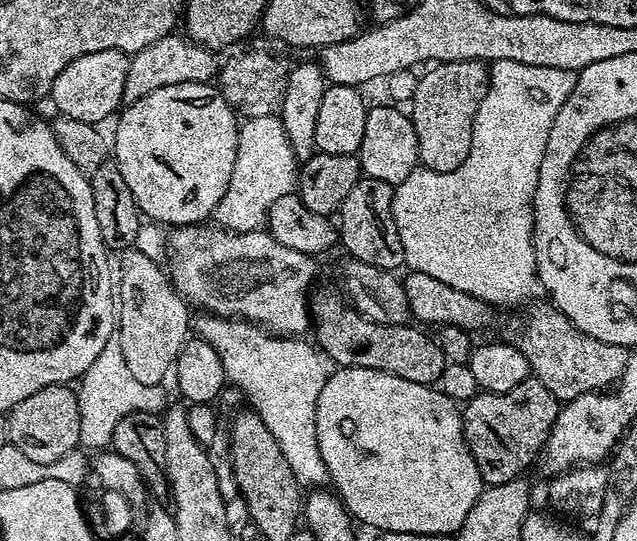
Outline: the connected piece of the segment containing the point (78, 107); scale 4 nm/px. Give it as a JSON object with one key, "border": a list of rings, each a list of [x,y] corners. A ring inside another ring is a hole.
{"border":[[[121,50],[90,52],[86,56],[78,56],[78,60],[66,64],[66,68],[58,72],[52,85],[50,102],[60,109],[57,111],[65,118],[93,124],[101,124],[100,122],[106,121],[108,117],[111,119],[124,102],[128,60],[129,55]]]}

